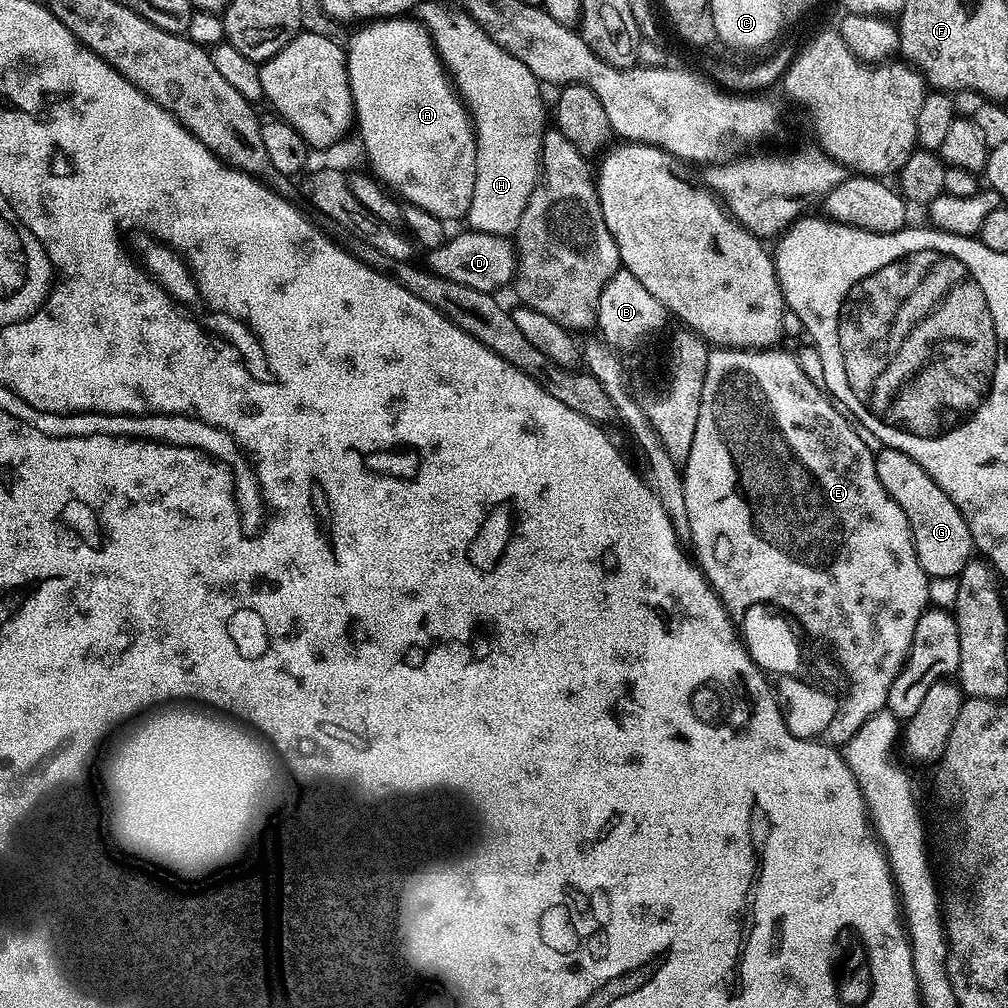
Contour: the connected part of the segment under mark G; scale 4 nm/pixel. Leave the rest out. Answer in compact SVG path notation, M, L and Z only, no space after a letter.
M885 447L879 451L875 453L878 482L882 482L886 494L890 494L890 498L902 506L902 514L906 514L922 570L929 578L959 576L974 556L972 535L966 518L962 518L958 506L946 498L946 490L942 490L942 486L938 486L938 482L934 482L934 478L930 478L930 474L926 474L926 470L922 470L914 458L910 458L910 454Z

